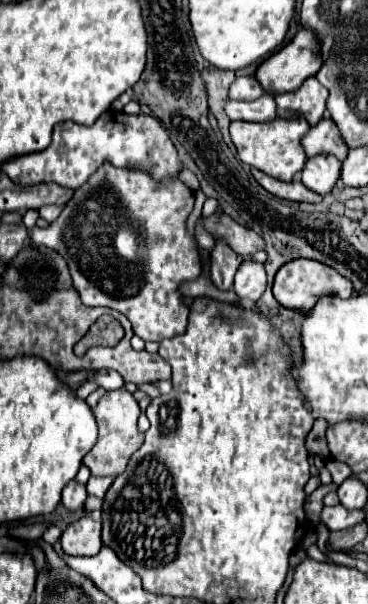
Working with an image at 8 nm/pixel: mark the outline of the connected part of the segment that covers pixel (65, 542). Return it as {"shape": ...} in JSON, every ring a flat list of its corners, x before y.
{"shape":[[83,516,69,524,61,534,61,546,71,556,93,556,103,546,101,524,91,516]]}

